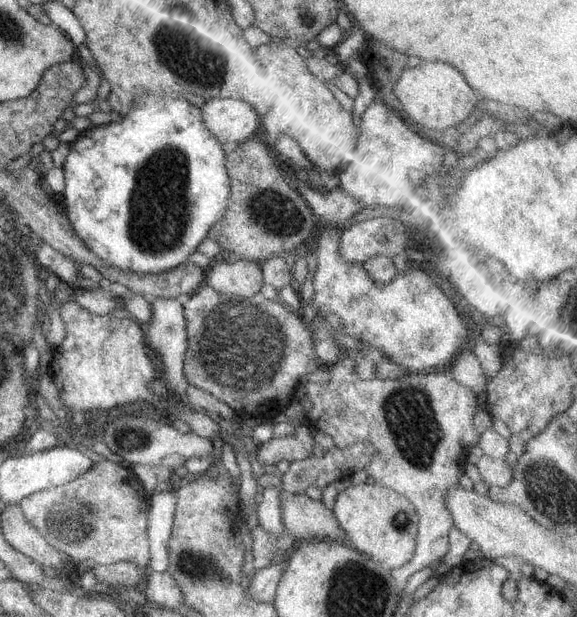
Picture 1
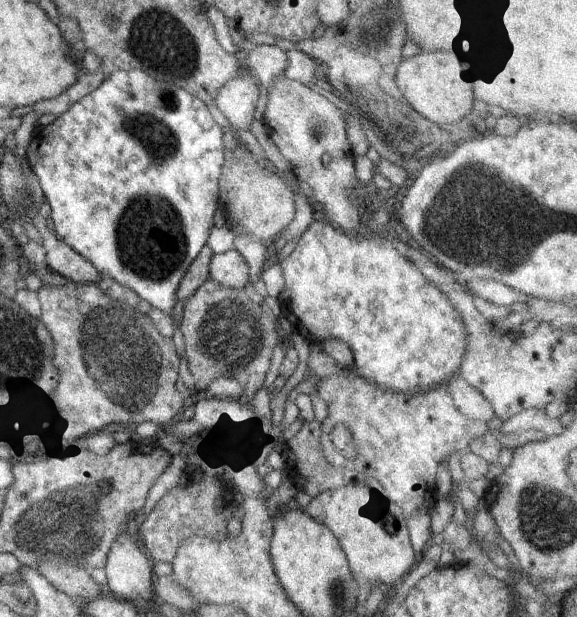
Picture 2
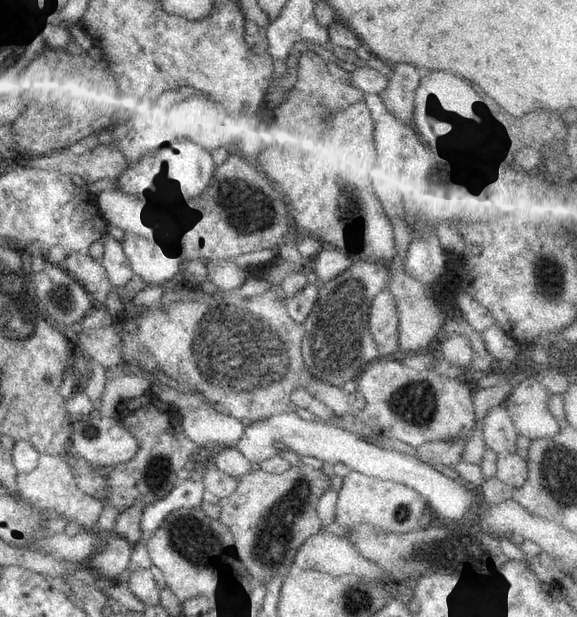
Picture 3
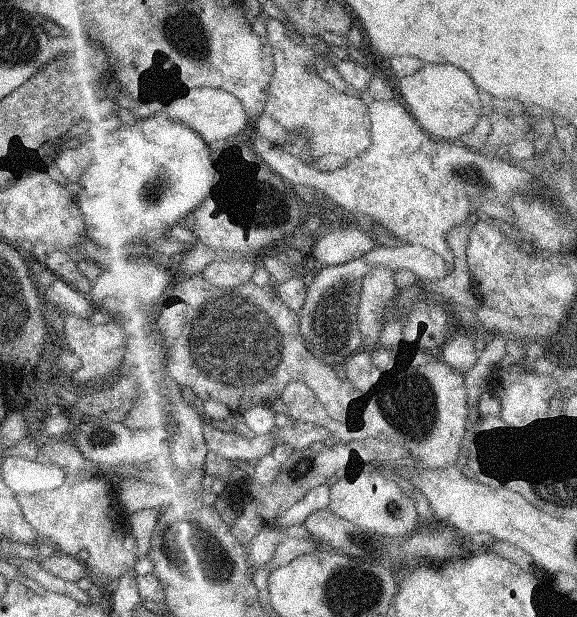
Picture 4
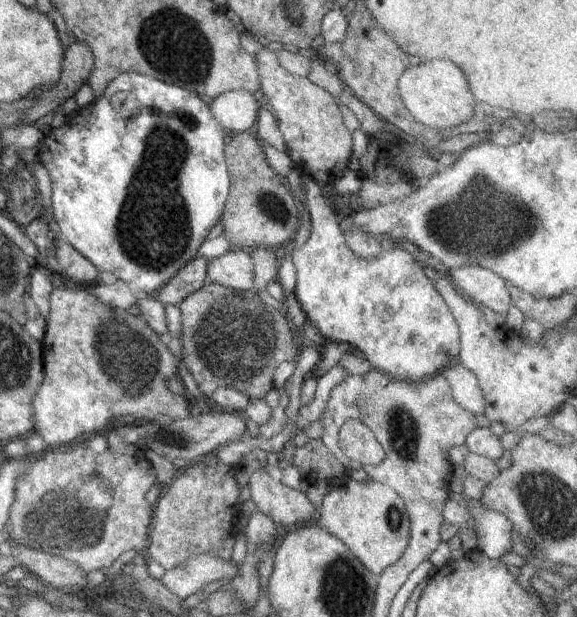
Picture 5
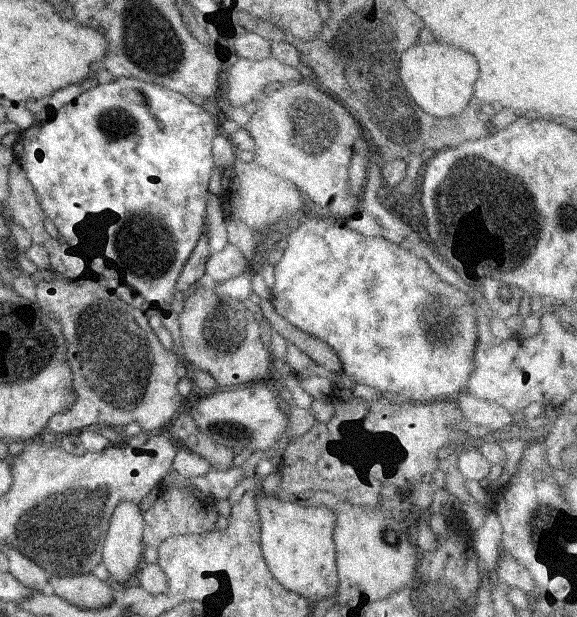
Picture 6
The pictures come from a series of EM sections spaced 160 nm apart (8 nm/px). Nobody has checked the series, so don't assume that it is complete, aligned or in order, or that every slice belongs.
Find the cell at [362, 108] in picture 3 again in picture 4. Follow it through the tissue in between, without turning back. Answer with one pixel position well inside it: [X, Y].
[336, 123]

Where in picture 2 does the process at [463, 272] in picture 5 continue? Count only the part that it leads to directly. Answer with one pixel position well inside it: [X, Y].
[492, 291]

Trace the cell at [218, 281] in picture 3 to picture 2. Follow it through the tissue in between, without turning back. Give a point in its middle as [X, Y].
[229, 268]

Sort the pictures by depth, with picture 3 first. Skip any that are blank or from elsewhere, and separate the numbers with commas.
3, 4, 1, 5, 2, 6

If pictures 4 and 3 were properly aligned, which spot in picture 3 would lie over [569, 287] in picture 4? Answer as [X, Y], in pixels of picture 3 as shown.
[576, 293]

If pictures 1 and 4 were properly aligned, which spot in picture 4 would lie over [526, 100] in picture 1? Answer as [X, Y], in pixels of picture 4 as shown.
[530, 99]

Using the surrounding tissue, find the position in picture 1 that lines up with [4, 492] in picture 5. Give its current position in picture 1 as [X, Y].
[9, 496]

